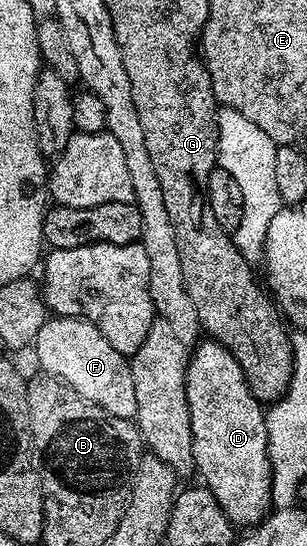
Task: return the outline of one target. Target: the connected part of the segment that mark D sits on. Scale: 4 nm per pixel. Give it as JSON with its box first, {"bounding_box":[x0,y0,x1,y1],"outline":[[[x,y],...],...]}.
{"bounding_box":[185,339,274,527],"outline":[[[212,339],[198,340],[197,344],[192,346],[189,355],[189,366],[187,367],[187,379],[185,380],[185,390],[187,391],[187,407],[191,411],[191,439],[193,440],[193,464],[196,472],[201,472],[204,488],[211,491],[211,495],[215,495],[215,499],[219,499],[219,507],[223,507],[223,511],[227,515],[227,519],[234,527],[252,527],[260,525],[268,518],[271,510],[274,508],[273,492],[271,491],[271,483],[273,482],[273,468],[269,462],[269,448],[267,447],[267,427],[265,426],[266,410],[263,408],[262,402],[255,399],[255,395],[251,391],[251,387],[247,383],[247,379],[243,375],[243,367],[239,367],[239,363],[235,363],[235,355],[231,355],[231,351],[227,351],[227,347],[223,347],[218,341]]]}

